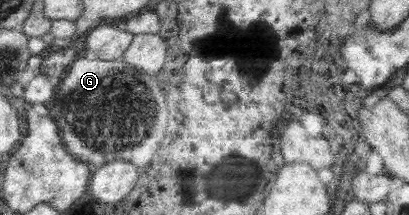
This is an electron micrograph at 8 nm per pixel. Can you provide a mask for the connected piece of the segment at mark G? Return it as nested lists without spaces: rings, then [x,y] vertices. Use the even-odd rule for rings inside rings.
[[[92,56],[76,59],[66,75],[56,82],[51,100],[50,116],[62,132],[65,149],[84,162],[94,160],[94,164],[106,164],[110,160],[126,160],[136,166],[146,166],[154,150],[158,150],[158,142],[162,142],[162,134],[154,130],[158,118],[166,114],[162,90],[154,86],[154,78],[123,60],[105,61]]]

